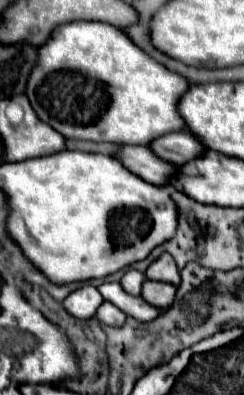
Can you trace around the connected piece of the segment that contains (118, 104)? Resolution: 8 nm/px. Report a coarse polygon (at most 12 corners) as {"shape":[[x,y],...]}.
{"shape":[[59,25],[25,95],[65,139],[185,129],[189,81],[117,27]]}

